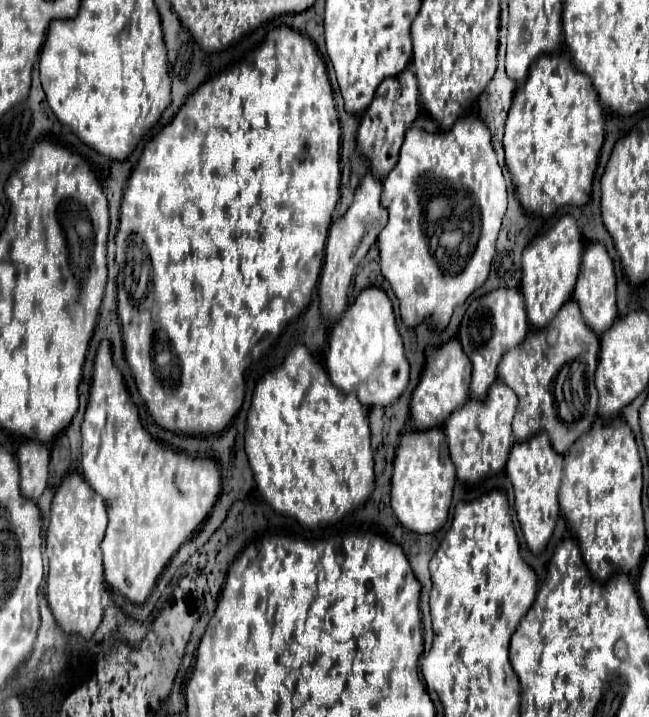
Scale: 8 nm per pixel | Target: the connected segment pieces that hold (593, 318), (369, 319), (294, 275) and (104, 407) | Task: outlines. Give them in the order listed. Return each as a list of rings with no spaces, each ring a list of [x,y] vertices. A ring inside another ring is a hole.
[[[591,243],[587,245],[583,253],[583,263],[581,263],[581,275],[575,285],[573,293],[575,303],[581,309],[581,315],[587,323],[587,327],[599,337],[603,335],[611,323],[617,317],[617,307],[615,307],[615,273],[613,273],[613,261],[607,255],[607,249],[601,243]]]
[[[377,287],[363,289],[349,305],[329,335],[325,369],[335,387],[343,393],[355,393],[363,407],[389,407],[403,395],[409,383],[409,361],[397,331],[393,305],[385,291]]]
[[[277,27],[277,29],[271,29],[263,41],[263,45],[253,51],[241,65],[235,65],[233,69],[229,69],[227,73],[219,73],[215,77],[211,77],[209,81],[203,83],[203,87],[199,87],[199,91],[195,91],[187,101],[185,105],[179,109],[179,113],[175,115],[175,119],[165,125],[143,149],[143,155],[137,163],[137,167],[133,169],[131,177],[129,177],[129,183],[127,183],[127,189],[125,189],[125,195],[123,195],[123,205],[121,205],[121,223],[119,223],[119,231],[115,235],[115,245],[117,245],[117,265],[119,265],[119,277],[117,277],[117,301],[119,301],[119,321],[121,321],[121,339],[123,339],[123,345],[125,345],[125,359],[133,371],[133,377],[135,377],[135,383],[137,383],[137,389],[139,389],[139,395],[141,399],[145,401],[147,405],[147,413],[151,415],[151,421],[167,431],[177,431],[177,433],[185,433],[189,437],[209,437],[209,435],[221,435],[229,423],[233,421],[233,417],[237,415],[237,411],[241,409],[241,403],[243,403],[243,397],[245,397],[245,371],[251,363],[251,349],[267,335],[267,333],[273,333],[277,335],[277,331],[281,333],[287,323],[291,319],[295,319],[309,303],[311,303],[311,295],[315,291],[315,285],[317,285],[317,279],[319,279],[319,267],[323,267],[323,251],[325,251],[325,243],[327,243],[327,231],[329,231],[329,225],[331,225],[331,219],[333,219],[333,211],[337,207],[337,201],[339,201],[339,181],[341,181],[341,171],[339,171],[339,139],[341,139],[341,127],[339,127],[339,119],[337,119],[337,111],[335,111],[335,99],[333,99],[333,89],[331,89],[331,83],[329,83],[329,77],[327,77],[327,71],[325,71],[325,63],[321,59],[321,55],[317,53],[313,41],[289,27]]]
[[[103,343],[95,359],[89,405],[81,425],[81,469],[91,489],[103,497],[109,513],[107,533],[101,543],[105,581],[127,601],[143,605],[171,557],[187,539],[191,539],[201,529],[203,521],[209,517],[221,491],[221,471],[213,459],[189,457],[153,441],[139,421],[137,407],[127,405],[127,401],[129,395],[123,385],[123,377],[111,359],[109,345]]]

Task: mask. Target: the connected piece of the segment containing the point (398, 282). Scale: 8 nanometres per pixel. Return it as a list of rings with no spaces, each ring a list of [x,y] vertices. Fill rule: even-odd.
[[[469,115],[469,117],[461,117],[451,131],[443,131],[443,133],[427,133],[427,131],[419,131],[419,129],[409,129],[407,135],[405,135],[405,141],[403,141],[403,147],[401,147],[401,155],[399,155],[399,161],[397,165],[393,167],[393,171],[387,175],[387,179],[383,181],[383,193],[381,193],[381,203],[383,207],[387,209],[389,213],[389,221],[385,225],[385,229],[379,233],[379,239],[377,239],[377,249],[379,249],[379,267],[381,267],[381,275],[389,281],[395,297],[399,299],[399,309],[401,309],[401,319],[407,327],[417,327],[421,323],[427,323],[429,327],[433,327],[437,333],[441,333],[447,325],[449,325],[449,319],[455,311],[455,307],[463,305],[465,299],[477,291],[487,275],[489,275],[489,269],[491,269],[491,261],[493,261],[493,255],[495,255],[495,241],[497,241],[497,233],[501,229],[501,221],[503,221],[503,215],[505,215],[505,209],[507,209],[507,191],[505,191],[505,179],[503,179],[503,173],[501,173],[501,167],[497,163],[497,155],[491,147],[491,135],[489,135],[489,129],[485,127],[485,123],[475,117],[475,115]]]

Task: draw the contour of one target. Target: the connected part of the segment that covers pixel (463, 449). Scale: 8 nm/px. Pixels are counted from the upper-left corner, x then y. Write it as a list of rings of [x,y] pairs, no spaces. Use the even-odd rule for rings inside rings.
[[[495,381],[489,389],[487,401],[469,399],[459,407],[445,423],[445,435],[449,443],[449,455],[457,469],[457,479],[463,483],[475,483],[495,477],[505,469],[507,451],[515,445],[511,433],[511,421],[517,409],[517,395],[501,381]]]

